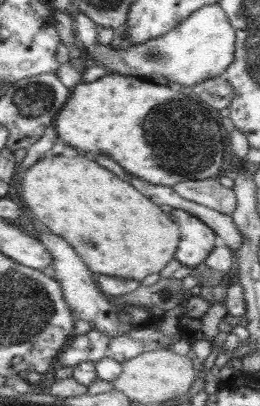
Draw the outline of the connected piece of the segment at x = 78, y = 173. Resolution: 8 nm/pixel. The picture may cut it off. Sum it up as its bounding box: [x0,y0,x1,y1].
[21,152,180,282]

